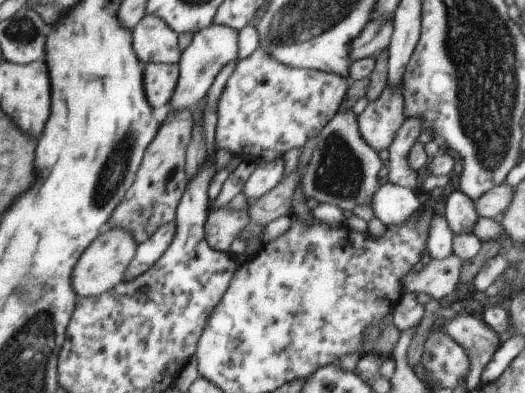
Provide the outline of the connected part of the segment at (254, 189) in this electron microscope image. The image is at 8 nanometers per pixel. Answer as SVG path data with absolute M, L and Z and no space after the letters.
M283 158L264 161L246 184L244 198L248 201L262 199L274 191L285 179L286 164Z

